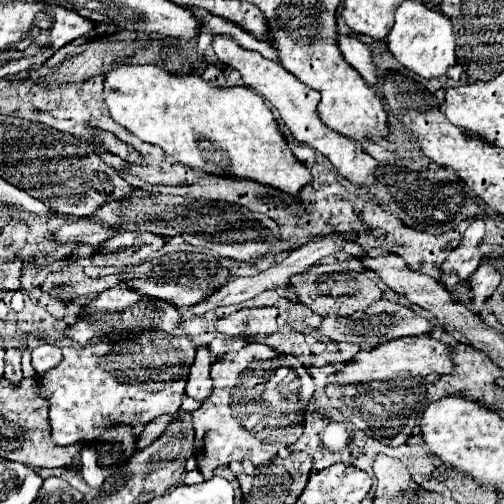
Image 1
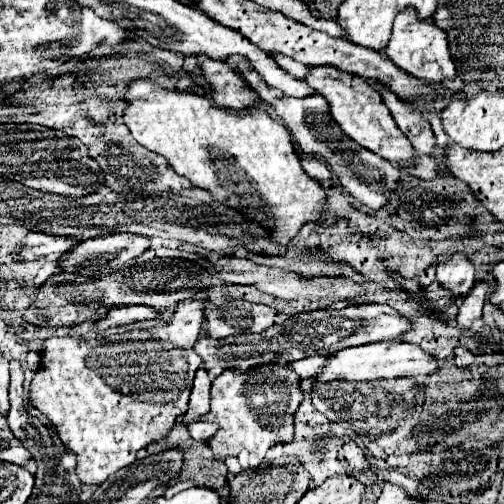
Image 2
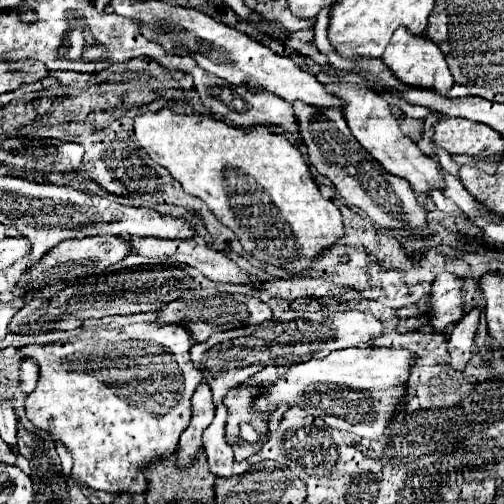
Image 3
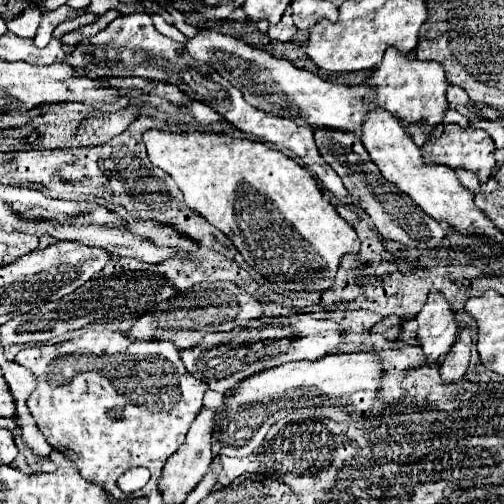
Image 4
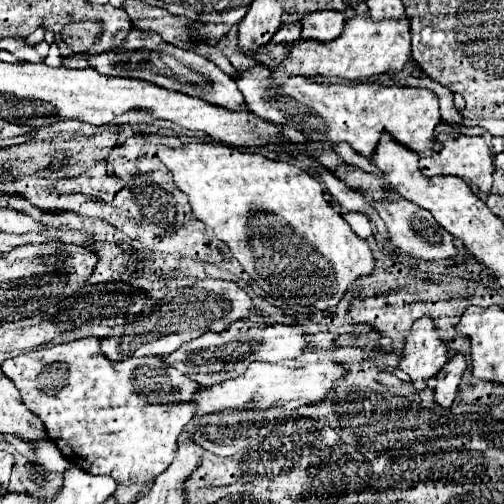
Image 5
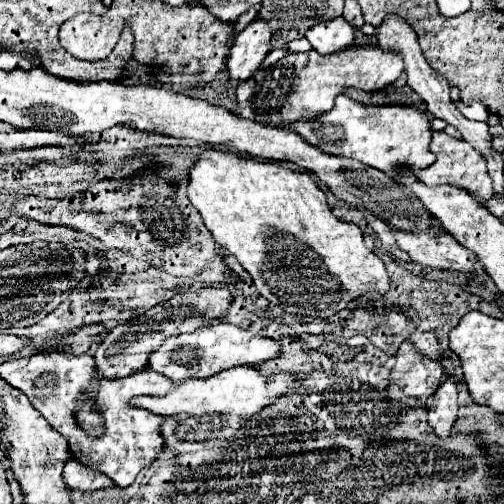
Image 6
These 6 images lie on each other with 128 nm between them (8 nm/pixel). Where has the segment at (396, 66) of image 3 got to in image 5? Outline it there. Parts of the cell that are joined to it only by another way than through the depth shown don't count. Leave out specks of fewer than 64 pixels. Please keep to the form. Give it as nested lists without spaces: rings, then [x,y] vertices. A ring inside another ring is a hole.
[[[256,66],[248,72],[240,72],[236,84],[248,104],[250,112],[256,116],[282,124],[294,126],[298,132],[308,136],[312,142],[340,144],[346,142],[354,152],[372,160],[378,140],[388,132],[398,144],[418,152],[420,156],[430,156],[434,144],[434,130],[440,124],[438,98],[430,90],[406,88],[406,86],[380,86],[380,84],[316,84],[312,80],[300,80],[294,76],[284,84],[288,96],[276,96],[276,88],[270,84],[268,66]]]

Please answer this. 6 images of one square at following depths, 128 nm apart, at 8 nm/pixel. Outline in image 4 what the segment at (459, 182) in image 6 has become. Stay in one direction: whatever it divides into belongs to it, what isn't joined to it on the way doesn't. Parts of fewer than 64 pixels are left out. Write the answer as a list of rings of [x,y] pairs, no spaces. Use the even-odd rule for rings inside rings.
[[[448,124],[442,132],[442,136],[434,142],[432,138],[422,146],[422,156],[426,164],[444,164],[448,168],[466,168],[478,176],[478,180],[484,184],[496,166],[494,162],[494,142],[492,138],[478,128],[460,128],[458,124]]]

